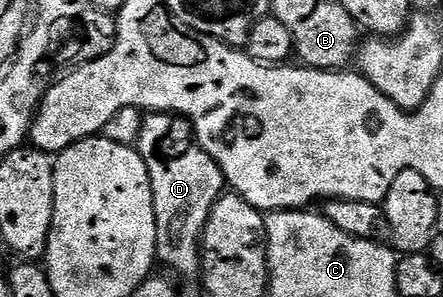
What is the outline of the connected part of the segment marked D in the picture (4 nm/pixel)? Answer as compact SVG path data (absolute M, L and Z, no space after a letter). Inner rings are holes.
M145 113L138 149L150 172L159 265L169 266L173 275L197 277L202 270L204 229L214 204L226 190L222 168L201 148L191 122L179 114Z

